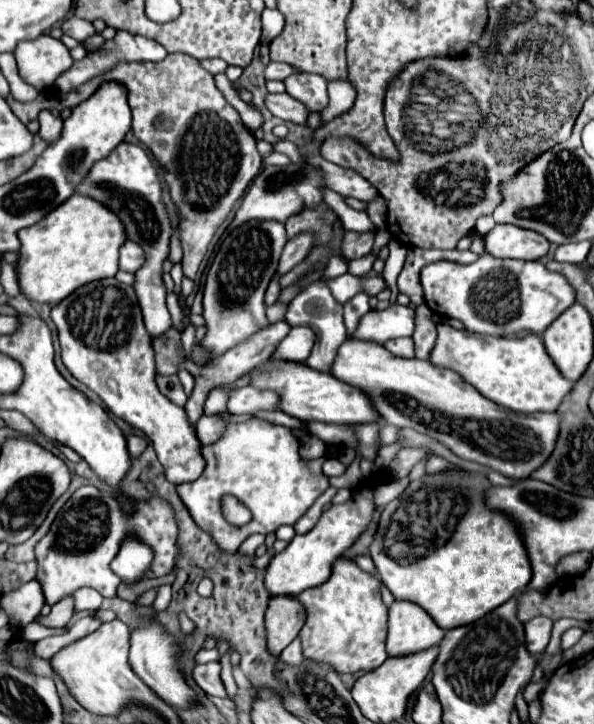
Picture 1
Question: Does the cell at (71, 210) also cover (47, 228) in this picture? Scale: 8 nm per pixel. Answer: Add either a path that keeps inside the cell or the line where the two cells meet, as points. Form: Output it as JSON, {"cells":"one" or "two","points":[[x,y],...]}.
{"cells":"one","points":[[53,229]]}

